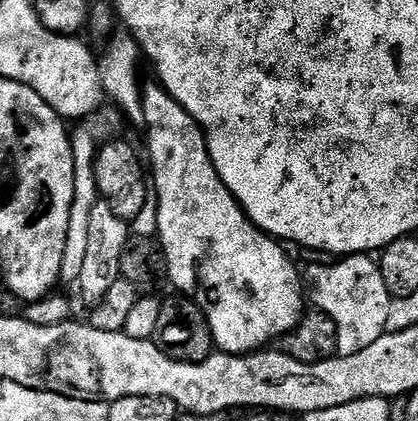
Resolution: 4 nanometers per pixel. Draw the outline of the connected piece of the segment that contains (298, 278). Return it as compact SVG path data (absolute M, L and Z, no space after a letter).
M160 84L154 86L146 85L141 91L142 110L145 113L145 125L147 133L149 132L149 158L147 154L147 164L151 169L151 175L155 180L156 190L158 192L158 228L159 245L165 251L165 264L167 267L167 278L173 282L174 291L180 292L184 297L192 298L193 303L198 306L207 316L207 324L213 333L214 347L222 354L251 354L254 350L268 347L276 340L284 339L285 335L290 334L299 324L301 315L306 313L307 298L303 293L303 274L295 263L289 259L289 254L284 245L272 234L266 234L264 230L260 230L251 219L245 215L244 210L235 200L235 196L223 184L223 180L219 176L219 172L215 172L215 164L209 155L209 149L205 143L205 131L201 129L201 125L196 122L191 115L183 108L183 104L179 104L170 96L165 87Z

